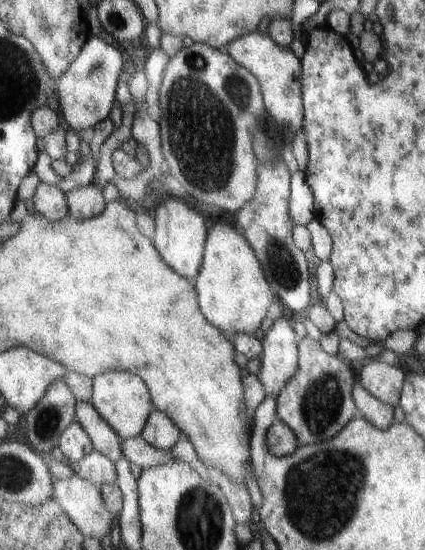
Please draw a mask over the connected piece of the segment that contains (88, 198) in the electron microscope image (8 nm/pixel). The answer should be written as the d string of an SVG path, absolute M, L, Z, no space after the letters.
M95 185L79 186L66 193L70 201L71 216L77 221L85 221L106 212L108 202L103 190Z

